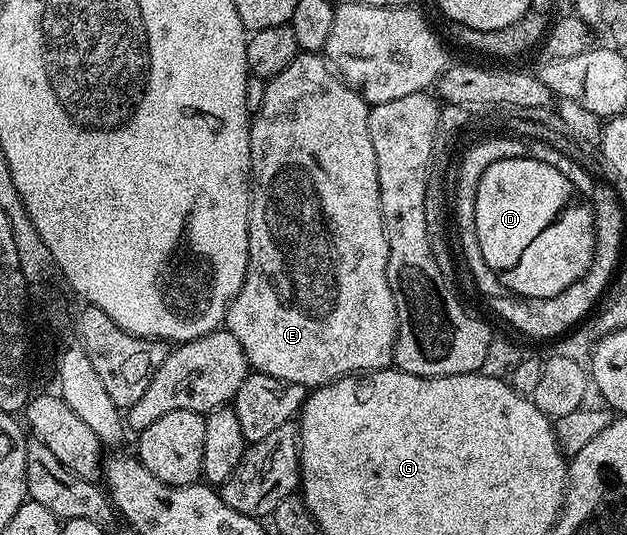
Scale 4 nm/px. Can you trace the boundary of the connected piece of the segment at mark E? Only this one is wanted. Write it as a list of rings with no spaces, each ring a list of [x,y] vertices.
[[[301,53],[293,61],[289,61],[289,65],[285,65],[285,69],[281,69],[281,73],[277,73],[273,78],[266,80],[263,91],[263,100],[259,103],[259,112],[254,112],[251,119],[251,204],[249,205],[249,265],[245,273],[245,281],[241,285],[241,289],[237,293],[237,297],[233,297],[233,301],[227,310],[227,318],[225,320],[225,330],[233,333],[233,337],[237,337],[237,341],[241,345],[241,349],[245,349],[245,357],[248,364],[258,374],[268,375],[274,379],[283,379],[286,383],[296,383],[308,389],[324,387],[326,383],[332,383],[335,379],[341,379],[345,375],[354,375],[356,373],[366,373],[368,371],[382,371],[392,366],[395,357],[395,338],[399,332],[399,318],[397,317],[397,305],[393,293],[389,289],[389,277],[387,276],[387,266],[389,265],[389,241],[387,234],[383,228],[383,214],[381,213],[381,205],[379,204],[379,178],[377,177],[377,153],[373,153],[373,137],[369,137],[369,113],[371,107],[362,95],[358,95],[352,87],[348,87],[338,75],[335,74],[330,63],[319,53]]]

